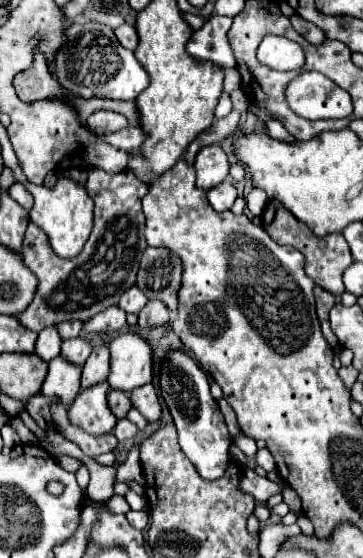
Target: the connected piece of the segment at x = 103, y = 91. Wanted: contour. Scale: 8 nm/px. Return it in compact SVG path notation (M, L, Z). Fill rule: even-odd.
M98 22L70 24L66 30L66 44L56 52L54 62L48 64L50 74L72 94L80 98L110 98L110 100L136 100L148 86L148 72L136 60L132 50L124 50L112 28Z

